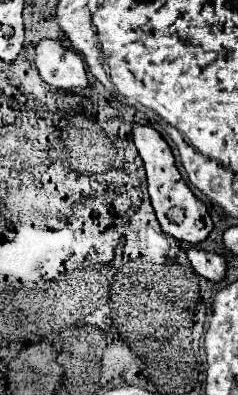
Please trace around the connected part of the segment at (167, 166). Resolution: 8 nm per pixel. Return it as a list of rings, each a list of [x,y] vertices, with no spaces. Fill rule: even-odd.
[[[136,125],[134,127],[134,143],[138,147],[142,161],[144,161],[144,169],[148,175],[148,193],[150,193],[156,217],[162,225],[162,231],[166,235],[172,235],[174,239],[180,239],[180,241],[186,241],[192,245],[208,239],[214,223],[208,215],[206,205],[200,199],[196,199],[196,195],[184,183],[180,171],[174,165],[174,155],[170,151],[168,143],[160,137],[158,131],[154,131],[148,125]]]

